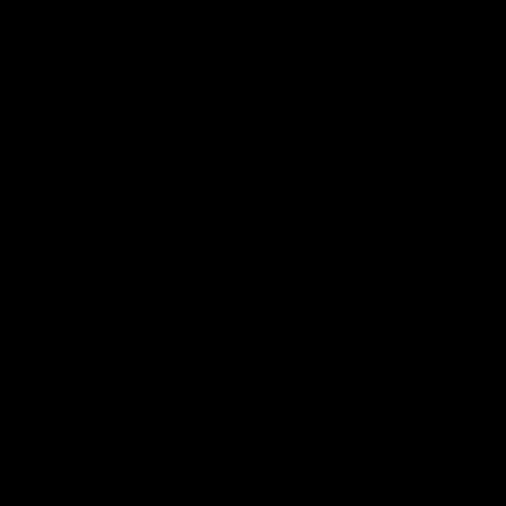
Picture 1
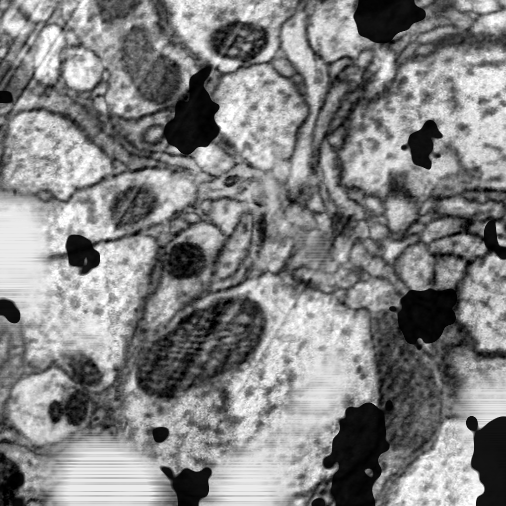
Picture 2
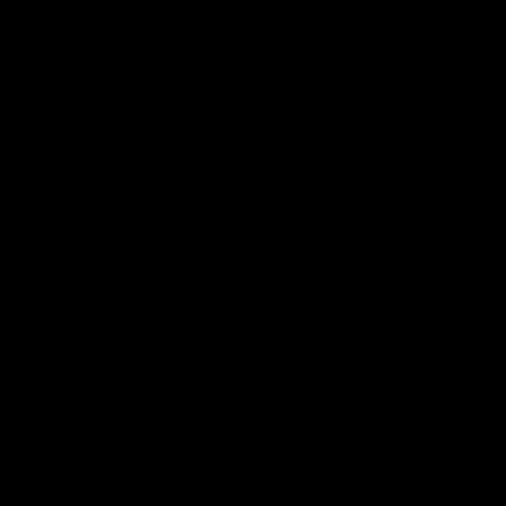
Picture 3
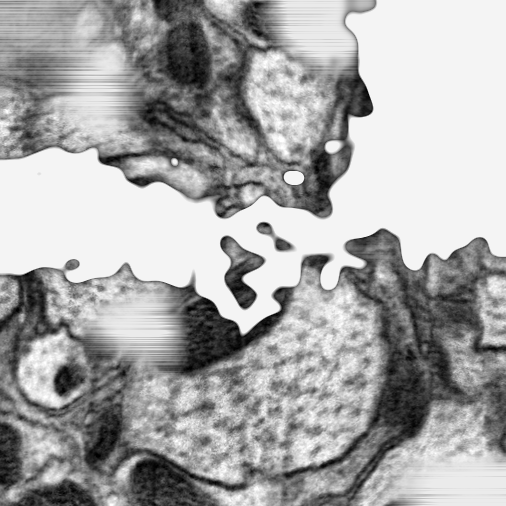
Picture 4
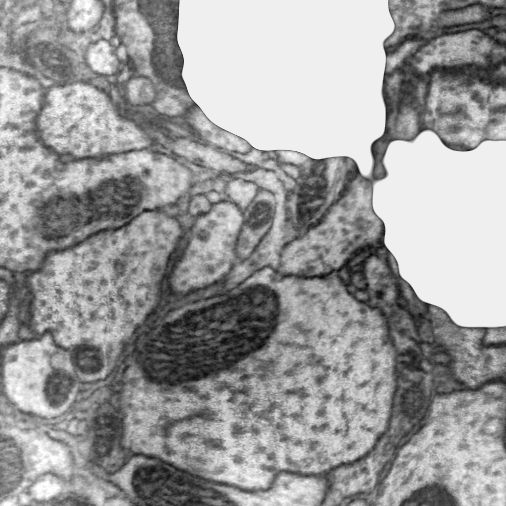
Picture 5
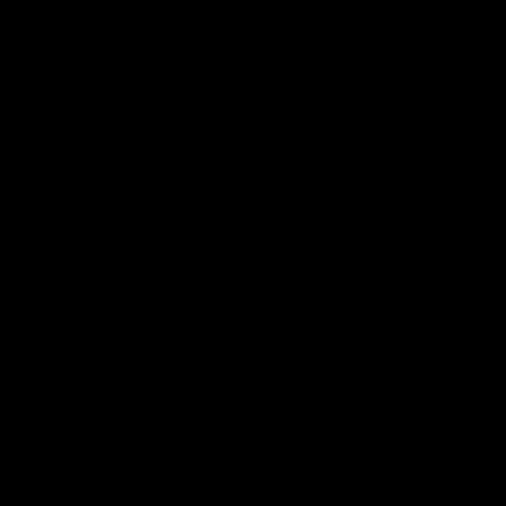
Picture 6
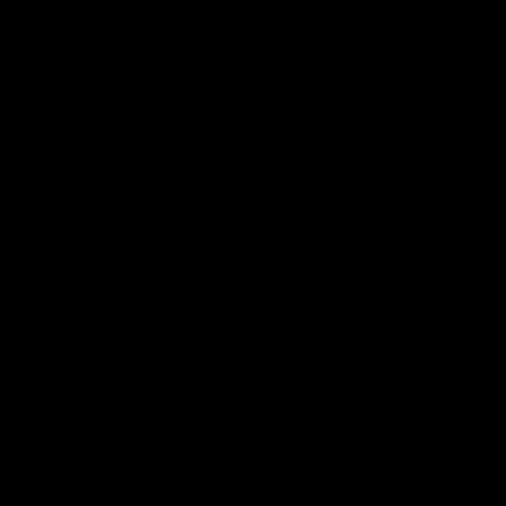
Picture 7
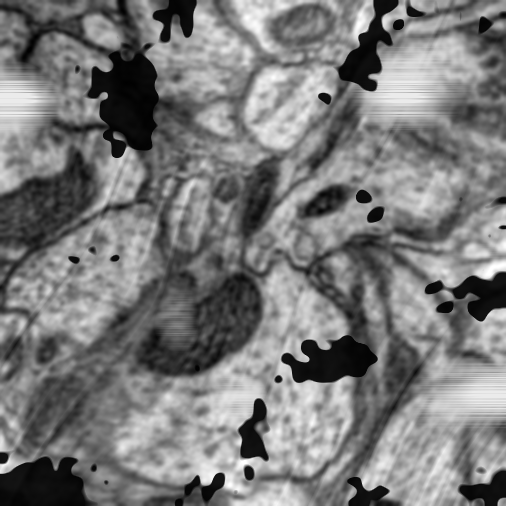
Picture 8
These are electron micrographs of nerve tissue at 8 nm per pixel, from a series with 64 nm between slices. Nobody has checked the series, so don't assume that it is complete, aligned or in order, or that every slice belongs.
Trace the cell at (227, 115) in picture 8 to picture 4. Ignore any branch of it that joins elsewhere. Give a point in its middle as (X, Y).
(222, 120)

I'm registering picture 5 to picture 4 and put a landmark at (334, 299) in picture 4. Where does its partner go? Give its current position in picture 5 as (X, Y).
(326, 309)

